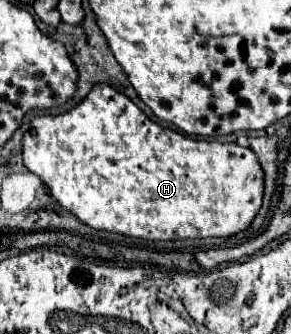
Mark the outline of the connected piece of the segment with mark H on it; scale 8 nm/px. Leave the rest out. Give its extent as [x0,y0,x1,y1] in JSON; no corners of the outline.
[22,83,264,241]

